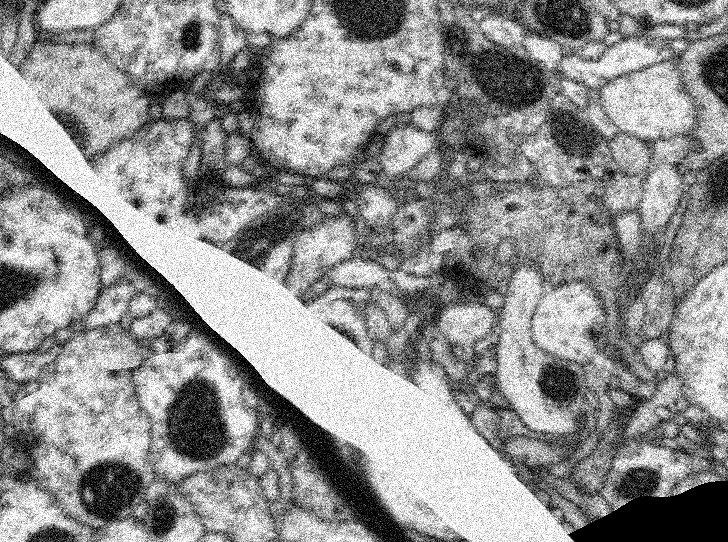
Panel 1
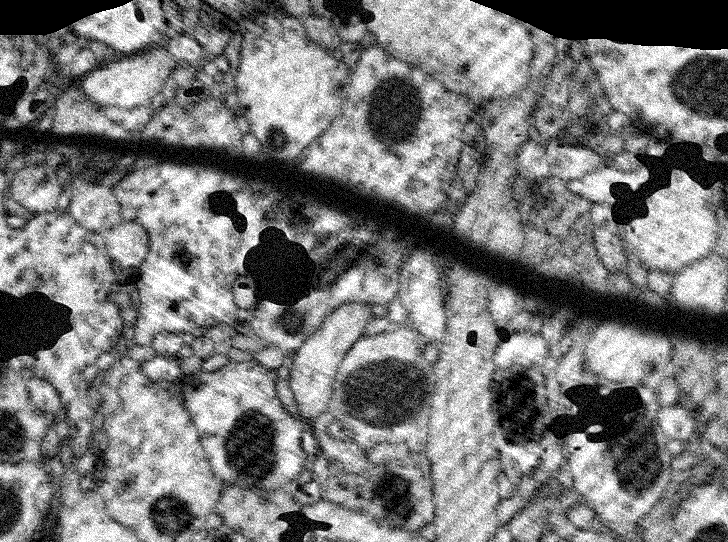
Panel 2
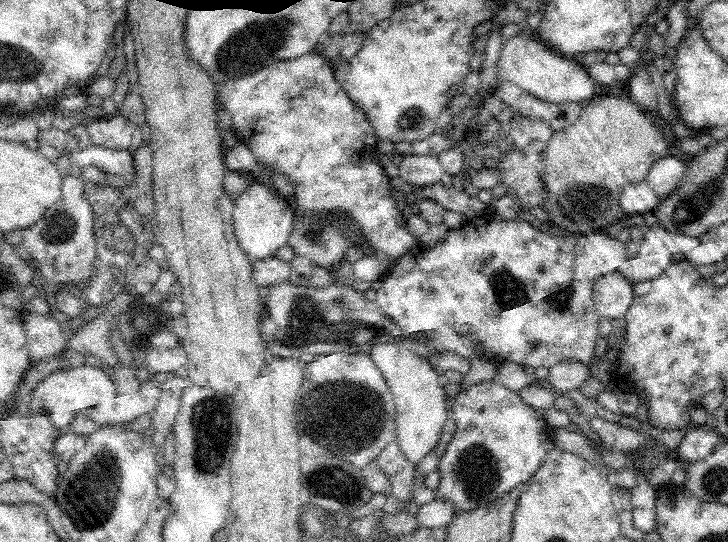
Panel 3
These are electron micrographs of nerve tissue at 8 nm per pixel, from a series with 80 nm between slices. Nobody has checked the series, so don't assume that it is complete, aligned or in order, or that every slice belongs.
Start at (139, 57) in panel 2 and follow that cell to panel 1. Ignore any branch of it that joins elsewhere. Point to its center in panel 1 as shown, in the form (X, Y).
(89, 5)

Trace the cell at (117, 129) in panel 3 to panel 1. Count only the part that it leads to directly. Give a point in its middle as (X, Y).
(540, 49)

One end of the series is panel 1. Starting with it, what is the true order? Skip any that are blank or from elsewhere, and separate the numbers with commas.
1, 2, 3

